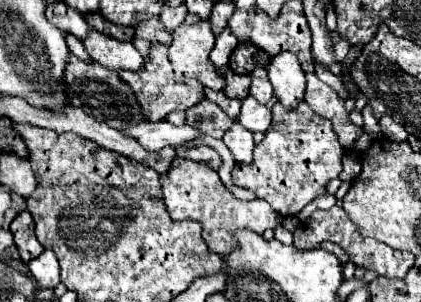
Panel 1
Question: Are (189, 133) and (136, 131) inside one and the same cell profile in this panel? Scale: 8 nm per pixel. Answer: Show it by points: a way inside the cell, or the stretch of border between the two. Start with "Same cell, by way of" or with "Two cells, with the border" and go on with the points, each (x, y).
Same cell, by way of (163, 134)

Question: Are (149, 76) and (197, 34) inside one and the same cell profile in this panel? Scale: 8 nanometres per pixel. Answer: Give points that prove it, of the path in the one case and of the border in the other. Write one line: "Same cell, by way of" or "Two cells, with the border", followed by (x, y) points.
Two cells, with the border (169, 45), (168, 57), (171, 61), (175, 76), (180, 81), (188, 79), (198, 80), (199, 82), (201, 82), (201, 84), (203, 84), (204, 87)

